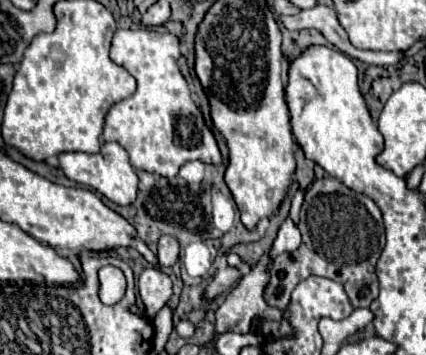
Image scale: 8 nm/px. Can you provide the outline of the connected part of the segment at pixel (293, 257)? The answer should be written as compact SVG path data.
M324 177L306 189L298 229L302 233L302 245L296 251L282 253L274 259L272 275L264 289L266 303L286 315L292 289L310 275L322 275L344 285L344 291L354 309L370 307L378 293L376 261L380 259L386 241L378 205L368 195L360 195L348 189L342 181Z

